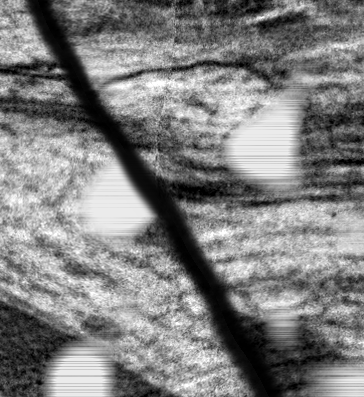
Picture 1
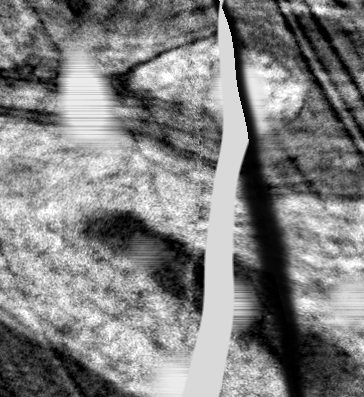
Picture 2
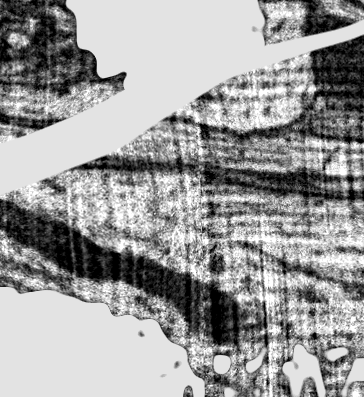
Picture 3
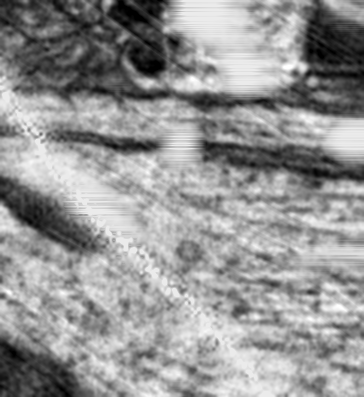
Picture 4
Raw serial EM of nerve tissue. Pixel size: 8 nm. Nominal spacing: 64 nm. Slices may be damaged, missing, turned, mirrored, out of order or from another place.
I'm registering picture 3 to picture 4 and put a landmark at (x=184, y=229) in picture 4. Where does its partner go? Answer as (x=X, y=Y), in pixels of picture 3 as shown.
(x=210, y=244)

